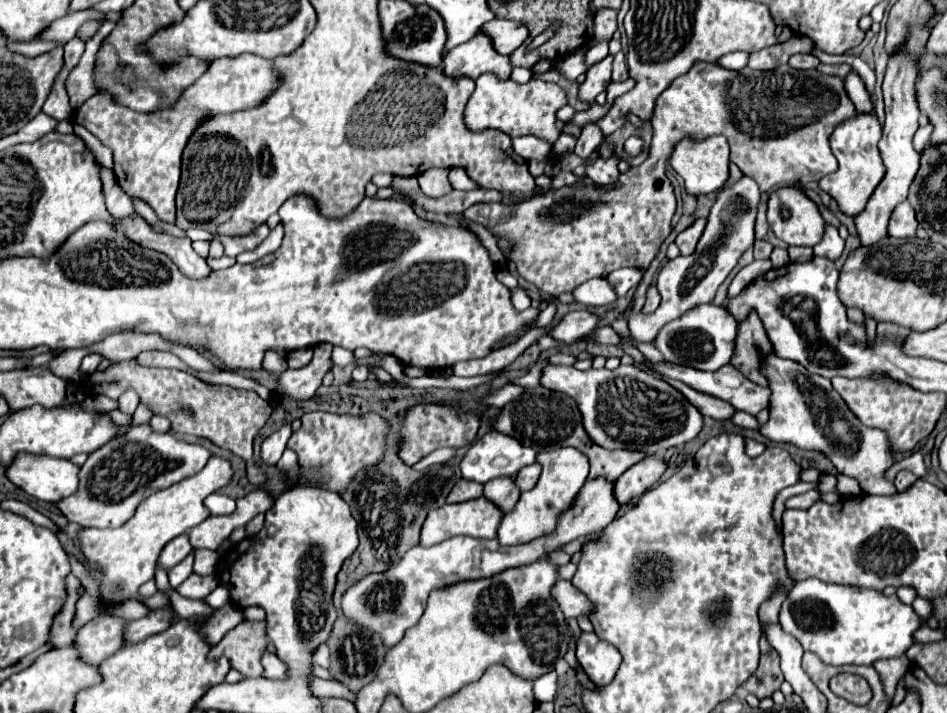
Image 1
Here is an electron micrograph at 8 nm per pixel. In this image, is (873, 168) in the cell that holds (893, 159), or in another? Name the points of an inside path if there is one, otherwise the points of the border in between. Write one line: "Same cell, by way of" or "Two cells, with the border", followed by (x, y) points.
Two cells, with the border (864, 207), (885, 175), (885, 165), (879, 152), (879, 142), (883, 133), (883, 127)

